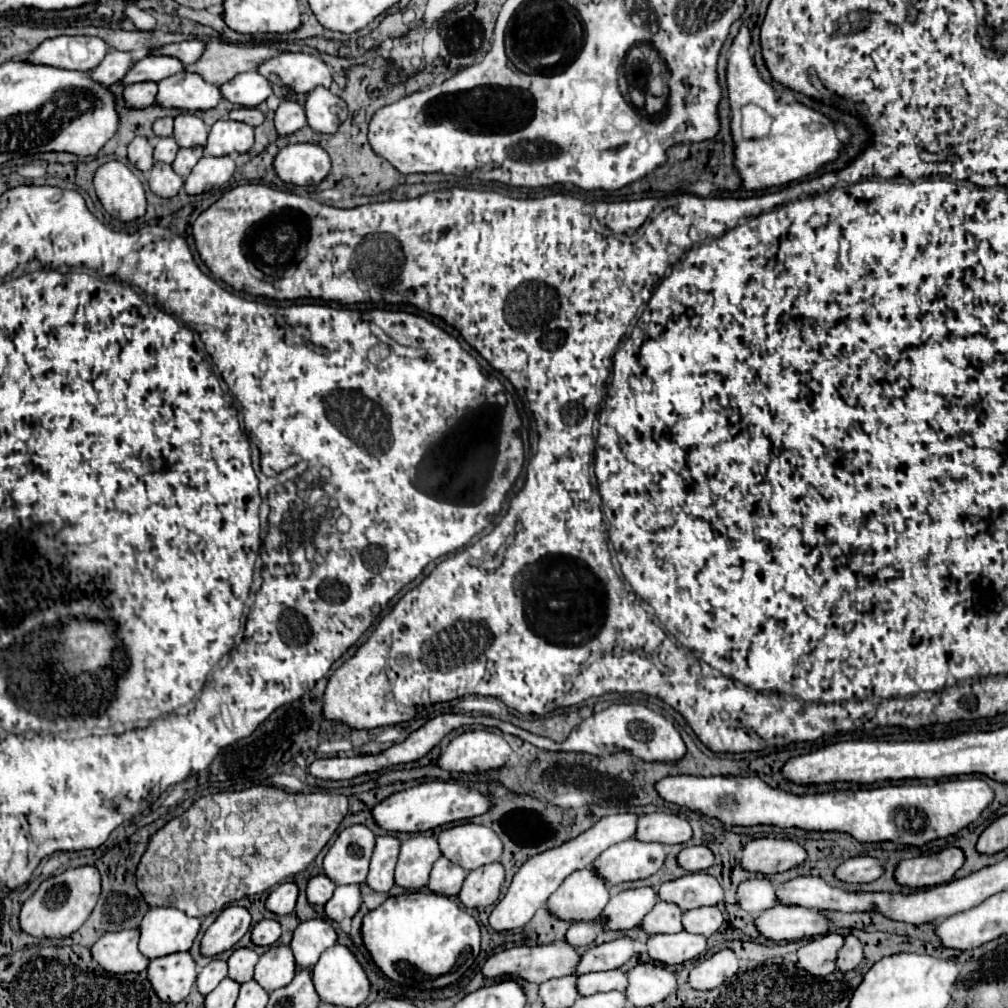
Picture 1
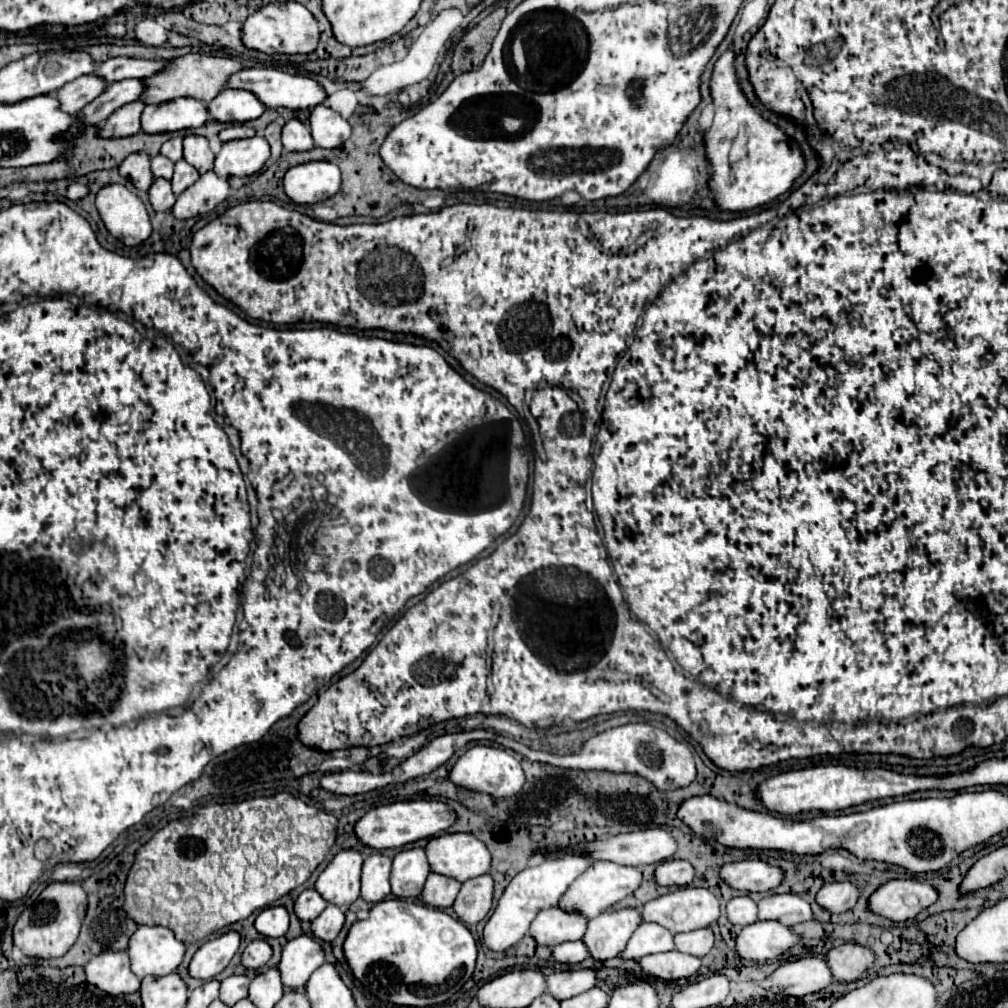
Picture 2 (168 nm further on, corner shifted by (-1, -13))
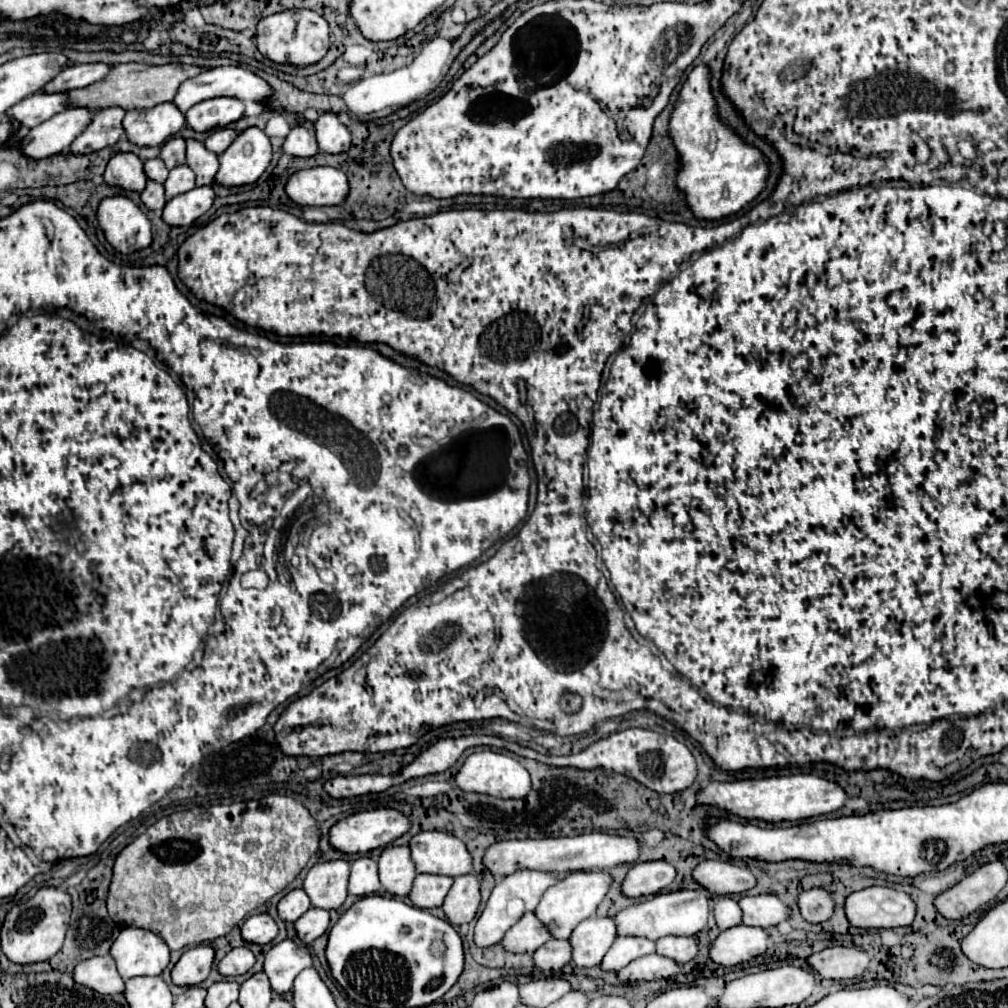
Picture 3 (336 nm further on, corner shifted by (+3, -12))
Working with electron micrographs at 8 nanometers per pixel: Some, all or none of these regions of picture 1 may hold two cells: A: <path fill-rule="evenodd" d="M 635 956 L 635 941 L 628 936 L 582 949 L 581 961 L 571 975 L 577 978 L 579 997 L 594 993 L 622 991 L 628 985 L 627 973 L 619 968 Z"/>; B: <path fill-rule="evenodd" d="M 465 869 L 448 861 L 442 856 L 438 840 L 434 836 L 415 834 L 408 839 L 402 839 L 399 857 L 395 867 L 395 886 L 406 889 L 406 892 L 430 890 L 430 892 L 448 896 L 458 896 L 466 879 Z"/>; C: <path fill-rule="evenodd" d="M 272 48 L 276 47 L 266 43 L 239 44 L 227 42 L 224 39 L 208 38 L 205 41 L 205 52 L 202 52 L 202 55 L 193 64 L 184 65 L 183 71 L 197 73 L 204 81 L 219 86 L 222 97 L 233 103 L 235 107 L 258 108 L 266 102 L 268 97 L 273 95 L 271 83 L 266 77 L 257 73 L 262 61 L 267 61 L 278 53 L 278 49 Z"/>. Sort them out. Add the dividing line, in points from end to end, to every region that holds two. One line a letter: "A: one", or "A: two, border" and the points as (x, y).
A: two, border (618, 968), (586, 972), (577, 978)
B: two, border (441, 855), (433, 863), (429, 871), (426, 889)
C: two, border (256, 71), (242, 71), (219, 86)

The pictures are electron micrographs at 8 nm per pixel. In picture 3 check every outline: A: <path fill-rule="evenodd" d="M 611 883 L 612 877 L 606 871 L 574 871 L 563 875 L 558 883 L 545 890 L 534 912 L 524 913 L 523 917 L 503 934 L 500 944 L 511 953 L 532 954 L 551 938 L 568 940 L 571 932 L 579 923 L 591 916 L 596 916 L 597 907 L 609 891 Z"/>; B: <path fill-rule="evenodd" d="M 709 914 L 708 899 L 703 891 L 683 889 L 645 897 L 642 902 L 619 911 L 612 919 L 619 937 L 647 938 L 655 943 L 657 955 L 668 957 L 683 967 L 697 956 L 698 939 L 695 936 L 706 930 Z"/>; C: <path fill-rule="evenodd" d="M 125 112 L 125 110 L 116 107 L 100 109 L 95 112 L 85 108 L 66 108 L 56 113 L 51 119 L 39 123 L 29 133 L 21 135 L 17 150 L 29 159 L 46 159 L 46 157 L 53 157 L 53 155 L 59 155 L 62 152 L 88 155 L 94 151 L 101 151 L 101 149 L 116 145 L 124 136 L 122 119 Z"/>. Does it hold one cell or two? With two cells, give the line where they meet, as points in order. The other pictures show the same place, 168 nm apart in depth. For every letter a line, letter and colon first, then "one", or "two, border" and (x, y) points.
A: two, border (534, 912), (536, 918), (546, 928), (551, 937)
B: two, border (694, 937), (692, 935), (666, 935), (653, 941)
C: two, border (93, 112), (85, 128), (68, 145), (66, 151)

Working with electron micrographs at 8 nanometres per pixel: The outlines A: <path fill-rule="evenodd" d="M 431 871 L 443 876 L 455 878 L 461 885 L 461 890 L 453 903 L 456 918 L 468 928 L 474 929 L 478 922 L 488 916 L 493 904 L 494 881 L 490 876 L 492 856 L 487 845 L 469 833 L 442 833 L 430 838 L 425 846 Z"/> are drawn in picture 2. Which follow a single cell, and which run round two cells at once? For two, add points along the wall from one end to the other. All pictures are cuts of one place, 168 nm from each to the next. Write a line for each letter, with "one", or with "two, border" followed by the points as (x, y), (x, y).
A: two, border (489, 873), (472, 877), (462, 883)

